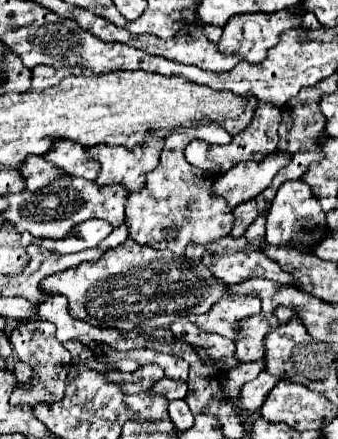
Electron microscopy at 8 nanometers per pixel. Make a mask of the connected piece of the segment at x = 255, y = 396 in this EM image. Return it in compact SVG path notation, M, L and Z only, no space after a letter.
M261 372L255 380L247 382L243 388L241 388L241 398L239 398L239 404L241 404L241 410L243 412L255 412L263 406L267 394L275 388L275 384L279 382L279 376L273 376L269 372Z

